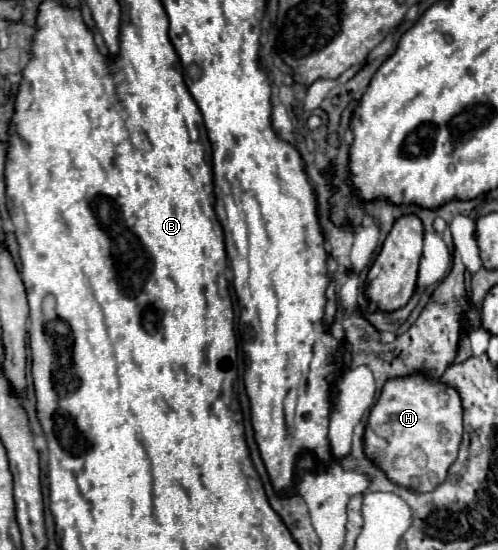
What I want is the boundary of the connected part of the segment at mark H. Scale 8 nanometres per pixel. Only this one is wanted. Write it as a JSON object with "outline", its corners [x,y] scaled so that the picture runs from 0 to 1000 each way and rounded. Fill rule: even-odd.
{"outline":[[[831,675],[811,685],[787,685],[771,696],[771,707],[743,747],[735,784],[731,784],[731,827],[751,838],[771,864],[823,893],[859,896],[888,882],[900,867],[900,853],[920,831],[920,813],[928,805],[928,733],[912,704],[884,693],[867,693],[851,675]]]}

